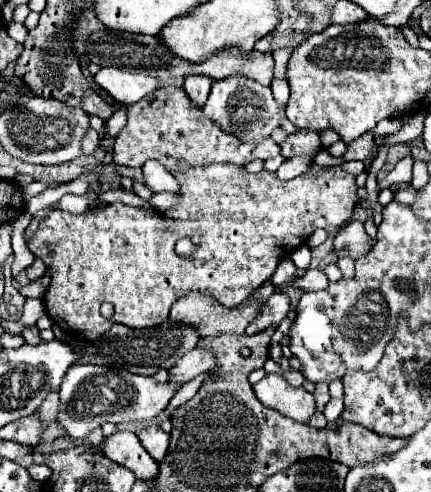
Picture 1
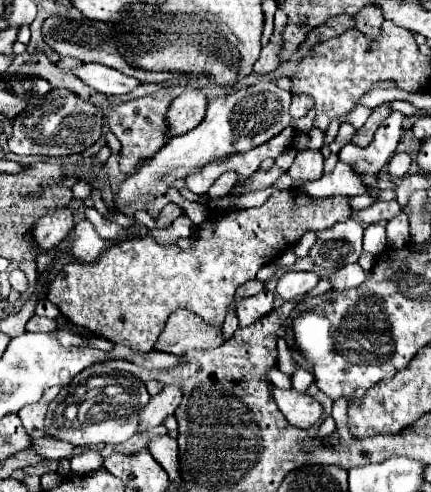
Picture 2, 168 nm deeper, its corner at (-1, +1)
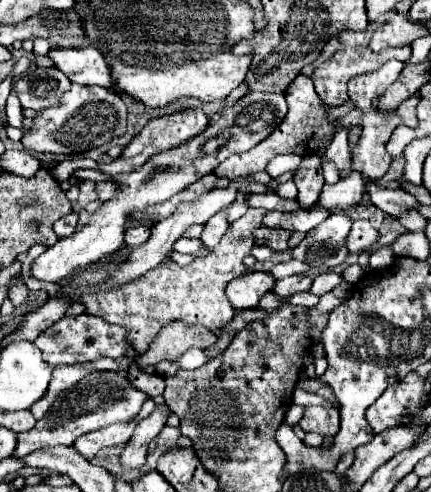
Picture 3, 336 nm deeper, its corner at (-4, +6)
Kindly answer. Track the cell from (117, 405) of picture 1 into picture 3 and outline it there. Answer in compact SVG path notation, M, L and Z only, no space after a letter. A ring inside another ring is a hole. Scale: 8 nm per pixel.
M92 372L82 378L74 388L56 398L52 408L42 420L36 422L32 430L18 434L18 448L14 448L14 458L22 458L30 452L58 444L70 446L78 436L90 430L98 430L116 422L130 422L140 412L146 398L148 396L144 392L132 388L128 378L120 376L118 372Z

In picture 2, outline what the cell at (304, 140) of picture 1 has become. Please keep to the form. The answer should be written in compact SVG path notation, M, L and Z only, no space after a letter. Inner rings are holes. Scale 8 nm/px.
M303 149L297 151L293 165L287 171L293 179L313 181L319 179L323 173L323 155L319 149Z

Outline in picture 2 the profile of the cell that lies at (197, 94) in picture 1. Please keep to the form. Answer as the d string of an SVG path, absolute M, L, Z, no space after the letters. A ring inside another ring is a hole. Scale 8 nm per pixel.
M185 89L169 107L167 121L169 121L169 133L171 135L183 135L191 129L195 129L207 109L207 97L201 89Z

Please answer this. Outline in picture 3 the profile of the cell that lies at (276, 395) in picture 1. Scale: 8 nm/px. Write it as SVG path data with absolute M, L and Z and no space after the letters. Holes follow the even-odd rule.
M306 406L304 418L300 420L300 428L304 432L316 432L322 436L336 436L340 424L338 408L322 408L322 406Z

